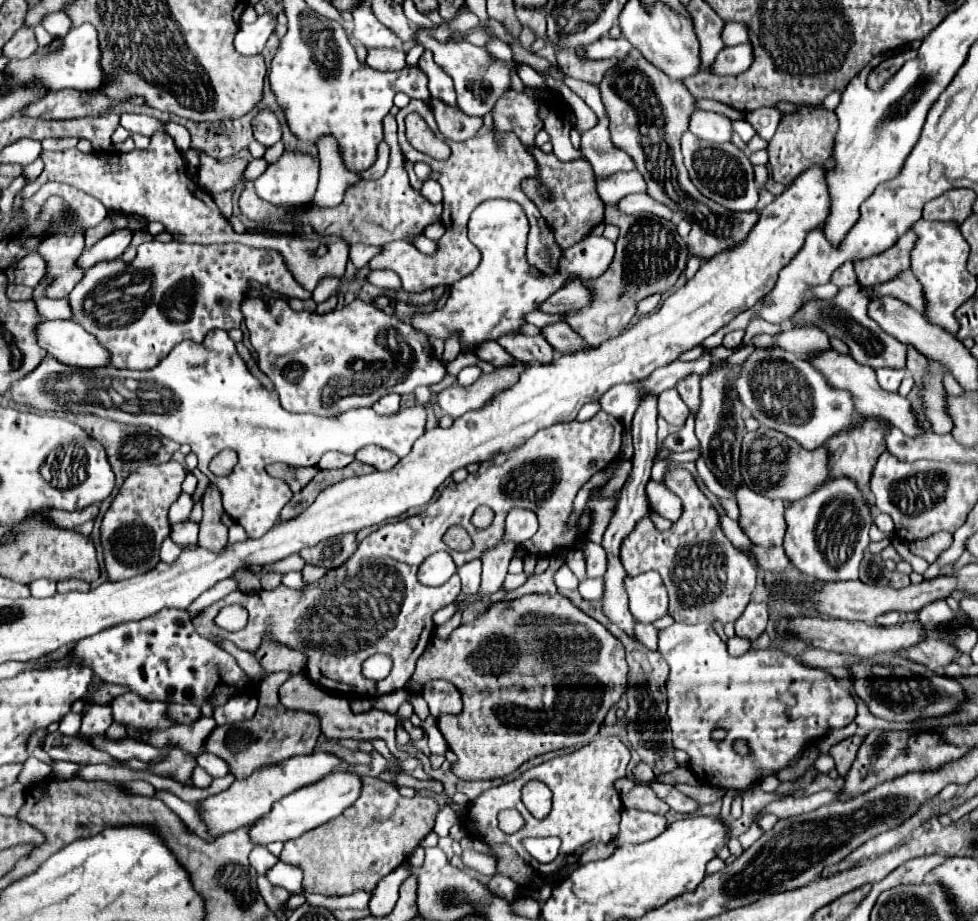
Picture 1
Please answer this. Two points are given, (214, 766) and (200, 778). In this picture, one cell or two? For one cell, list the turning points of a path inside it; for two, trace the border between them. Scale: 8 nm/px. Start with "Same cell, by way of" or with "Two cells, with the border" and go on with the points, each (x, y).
Two cells, with the border (197, 764), (200, 767), (202, 767), (202, 769), (204, 769), (204, 771), (206, 771), (206, 773), (210, 775), (210, 777), (213, 778)

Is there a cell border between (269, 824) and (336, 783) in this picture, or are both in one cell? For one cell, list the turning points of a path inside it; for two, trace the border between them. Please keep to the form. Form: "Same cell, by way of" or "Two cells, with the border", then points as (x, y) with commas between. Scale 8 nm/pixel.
Same cell, by way of (306, 812)

